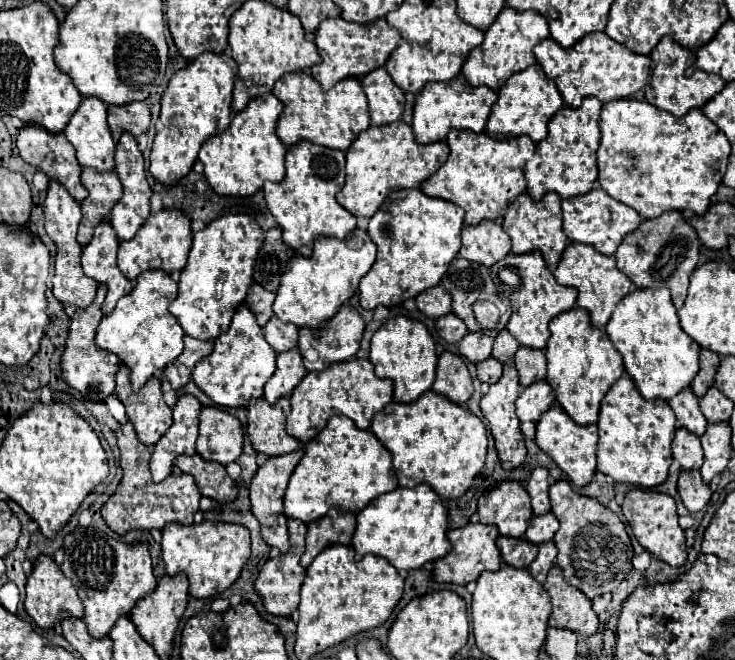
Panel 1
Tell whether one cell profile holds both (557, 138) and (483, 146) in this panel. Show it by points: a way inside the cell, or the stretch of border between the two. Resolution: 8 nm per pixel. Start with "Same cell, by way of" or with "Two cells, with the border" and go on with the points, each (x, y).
Two cells, with the border (527, 194), (527, 181), (524, 175), (524, 165), (526, 164), (526, 161), (529, 161), (534, 156), (537, 144)

